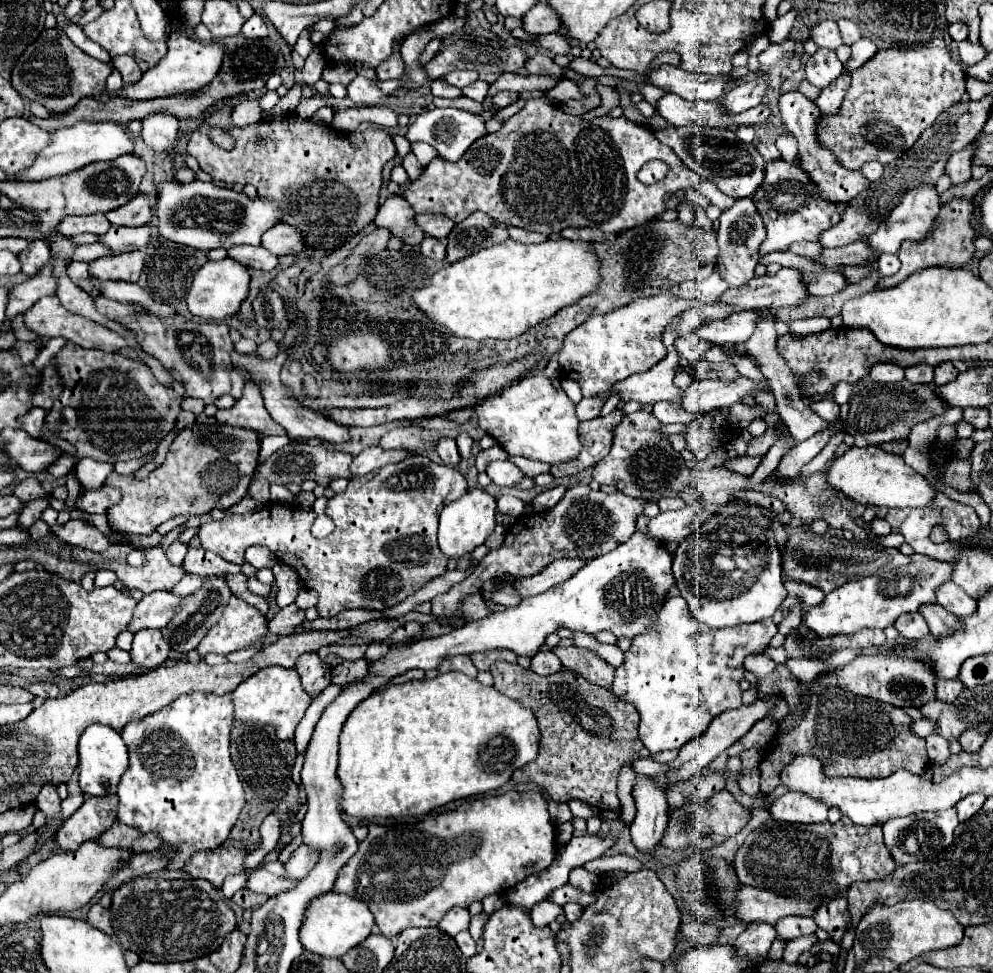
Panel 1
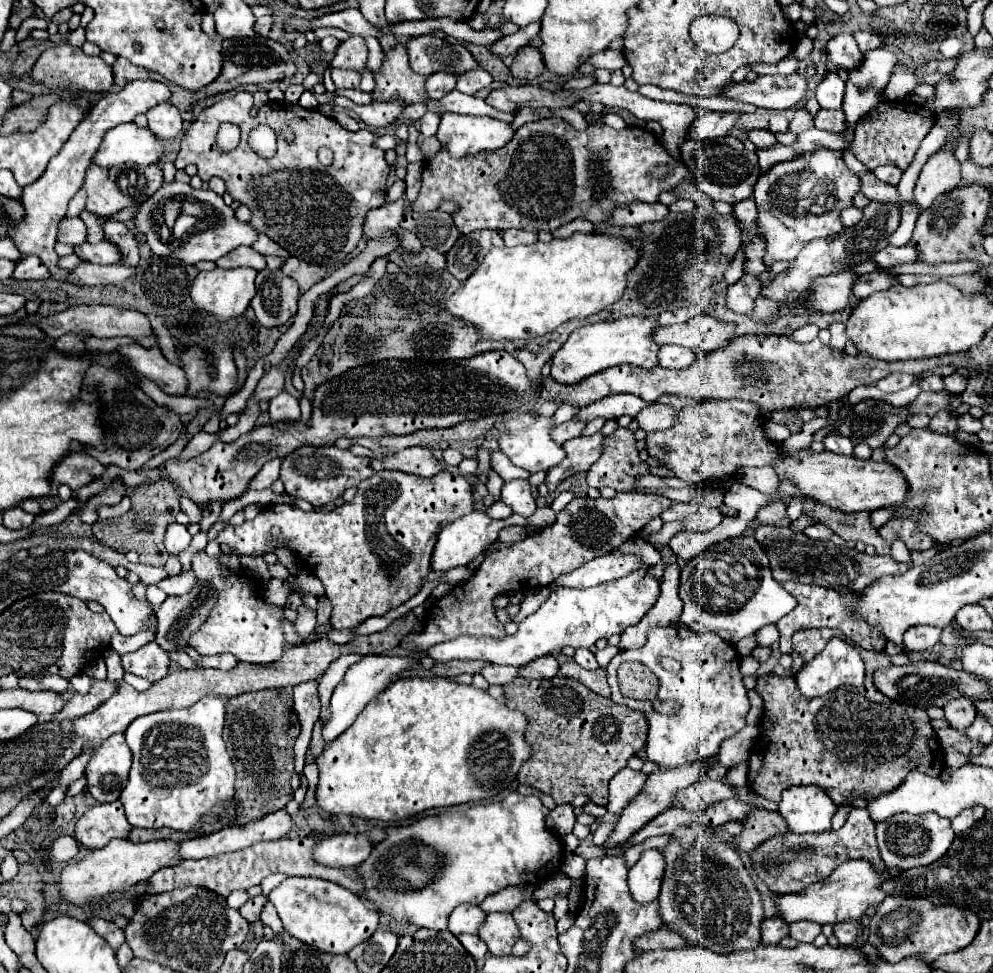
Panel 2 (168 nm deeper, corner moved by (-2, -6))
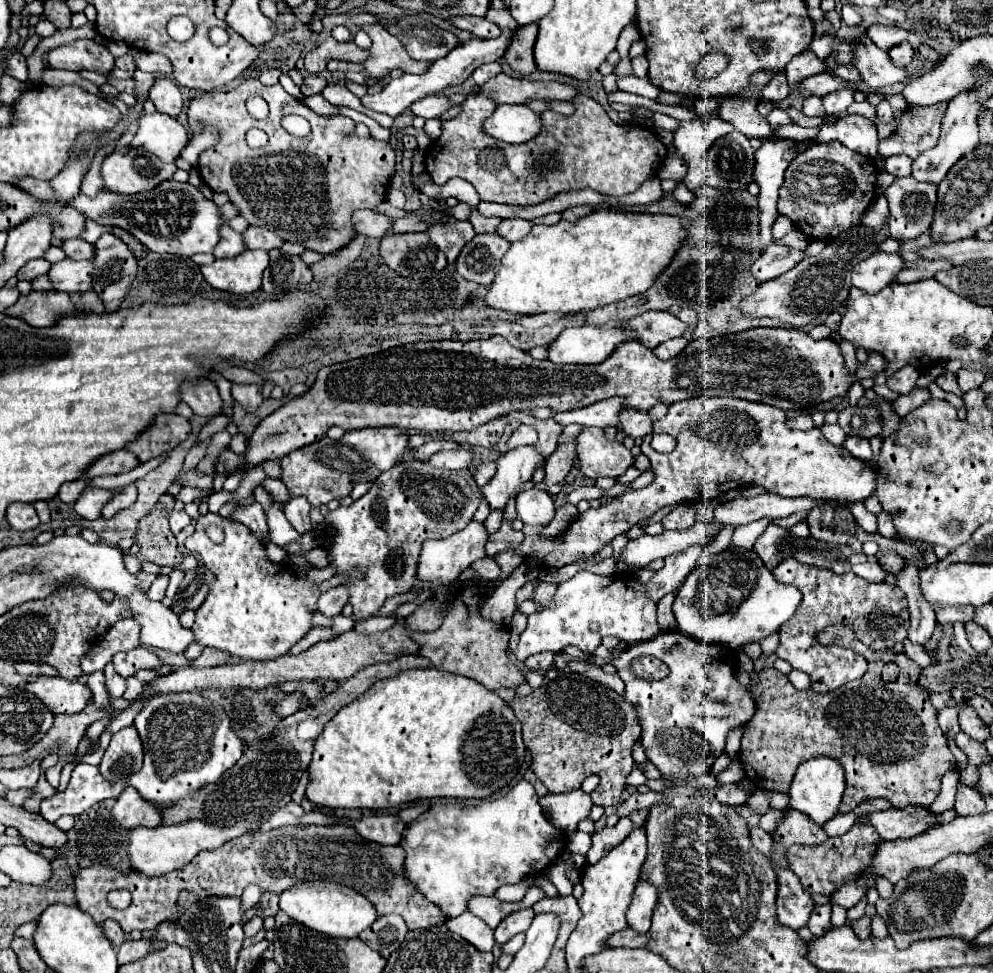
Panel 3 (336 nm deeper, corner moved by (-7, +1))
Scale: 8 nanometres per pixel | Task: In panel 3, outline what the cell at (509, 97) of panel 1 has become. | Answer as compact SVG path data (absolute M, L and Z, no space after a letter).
M500 73L498 77L486 81L480 87L480 93L490 97L496 105L502 105L502 103L528 103L534 99L572 101L578 95L578 89L558 81L528 81Z

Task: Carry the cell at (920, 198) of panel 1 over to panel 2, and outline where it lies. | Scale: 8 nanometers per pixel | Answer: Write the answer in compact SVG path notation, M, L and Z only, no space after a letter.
M943 146L941 150L933 152L929 160L923 164L923 170L915 184L915 200L919 210L927 210L933 200L957 188L961 184L961 162L955 158L955 152L951 152L949 146Z

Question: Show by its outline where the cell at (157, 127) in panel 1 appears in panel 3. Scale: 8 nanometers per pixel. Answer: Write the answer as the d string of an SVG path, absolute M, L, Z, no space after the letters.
M156 79L154 89L150 89L150 101L160 113L178 117L182 111L182 93L180 87L170 79Z

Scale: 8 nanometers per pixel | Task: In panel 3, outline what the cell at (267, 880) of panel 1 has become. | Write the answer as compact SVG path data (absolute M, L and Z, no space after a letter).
M302 881L286 891L280 893L280 909L286 911L294 921L306 925L308 929L314 929L318 933L330 935L330 937L358 937L364 929L368 929L376 919L378 913L366 897L362 897L358 891L338 885L338 883L328 883L328 881Z

